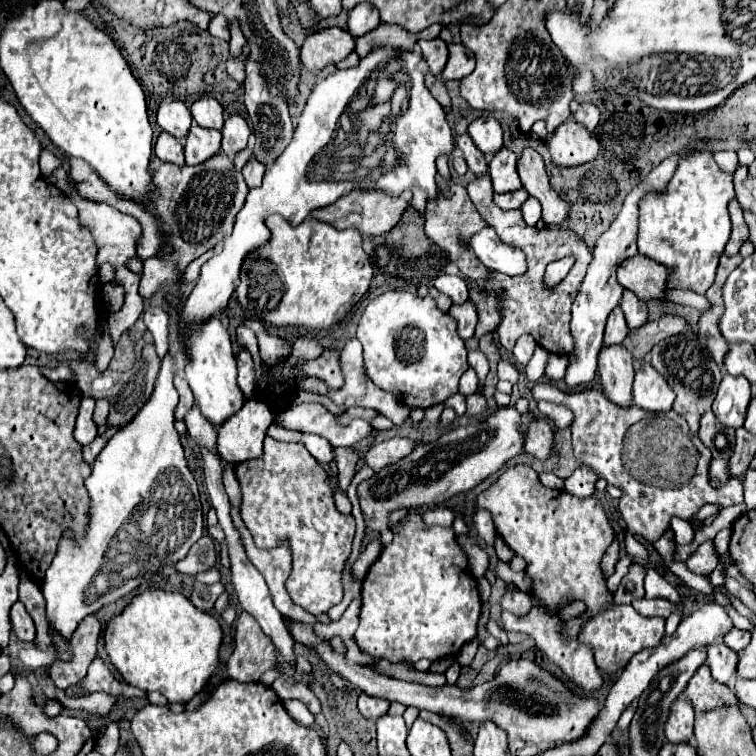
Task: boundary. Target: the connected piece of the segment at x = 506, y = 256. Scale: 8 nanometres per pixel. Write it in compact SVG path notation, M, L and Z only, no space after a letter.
M484 227L470 237L470 247L476 257L488 267L506 275L526 272L526 256L521 249L504 245L492 227Z

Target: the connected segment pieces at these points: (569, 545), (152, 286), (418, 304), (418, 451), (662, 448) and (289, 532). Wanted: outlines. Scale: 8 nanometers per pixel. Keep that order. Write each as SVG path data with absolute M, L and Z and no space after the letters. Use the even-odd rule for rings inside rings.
M516 465L506 469L486 491L482 491L476 499L476 509L486 509L492 515L496 533L506 541L506 545L526 561L526 575L532 579L530 597L550 613L560 611L560 603L582 601L586 611L590 613L588 621L580 627L578 641L586 643L594 651L594 661L600 671L612 675L622 669L630 657L642 649L658 645L664 637L664 619L644 617L632 605L614 603L614 593L606 585L606 577L600 569L600 561L614 539L614 529L608 521L608 515L596 497L576 497L560 489L550 489L540 483L538 473L532 467Z
M216 153L208 161L194 167L162 163L160 169L152 173L152 185L154 189L148 193L148 197L154 201L162 223L170 229L172 253L156 255L144 261L140 279L140 295L144 299L152 297L164 285L176 285L192 259L216 247L226 235L232 233L234 217L244 205L248 193L242 173L234 171L232 161L224 153Z
M388 291L378 295L368 303L364 315L360 317L356 337L364 347L364 367L372 383L398 397L398 401L402 401L402 405L406 407L426 409L430 405L442 403L446 397L458 391L458 379L468 369L466 347L464 341L458 337L456 323L448 317L448 313L442 313L436 307L432 297L420 299L406 291Z
M508 405L490 413L490 421L486 423L456 427L436 441L418 443L410 455L402 457L402 461L380 469L358 485L358 499L368 529L380 533L388 527L390 513L396 509L442 505L450 497L478 485L482 479L498 471L508 459L524 451L524 433L532 419L532 413L518 413L514 405Z
M550 381L534 383L530 395L536 401L546 399L556 405L566 405L574 413L570 425L574 455L580 463L594 469L598 479L606 479L622 491L618 507L630 533L642 535L652 543L670 529L670 517L688 521L706 503L722 507L744 503L744 481L740 477L730 477L730 483L724 485L710 481L712 453L700 439L690 435L686 421L678 413L650 413L636 405L622 409L600 391L588 389L568 395ZM692 447L696 449L698 461L690 475Z
M272 437L264 439L264 455L260 459L244 461L236 465L236 477L242 487L242 507L240 515L246 523L248 531L254 537L256 547L260 549L274 549L280 547L286 539L290 543L292 551L292 573L286 581L288 595L296 605L306 609L312 615L328 613L330 607L334 607L342 599L342 569L352 549L354 539L354 517L342 515L334 507L332 499L332 487L330 477L324 467L308 453L308 449L302 443L284 443L276 441Z

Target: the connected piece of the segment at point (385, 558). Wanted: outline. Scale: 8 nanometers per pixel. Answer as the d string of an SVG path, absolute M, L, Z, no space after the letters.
M410 513L402 523L404 523L404 529L398 535L394 535L392 543L386 549L382 549L380 557L374 561L374 565L370 567L370 571L368 571L368 575L364 579L364 585L362 585L362 611L360 611L360 627L356 629L356 643L364 653L370 653L374 657L388 659L388 661L394 661L394 663L404 661L404 659L416 663L418 659L424 659L424 657L430 659L430 661L444 659L444 657L456 657L458 651L462 649L462 645L476 637L476 623L478 623L478 617L480 617L480 595L478 595L476 579L468 571L466 555L456 545L456 535L454 535L452 529L446 529L446 527L430 527L430 529L426 529L422 525L420 513Z

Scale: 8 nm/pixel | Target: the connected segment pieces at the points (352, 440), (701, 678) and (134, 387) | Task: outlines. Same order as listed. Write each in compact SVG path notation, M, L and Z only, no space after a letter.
M320 403L290 405L276 415L276 423L286 429L298 429L322 435L334 447L352 447L376 431L364 419L354 419L348 427L340 427L334 421L334 415L328 409L324 409Z
M702 665L694 673L692 681L686 687L686 695L692 701L696 711L710 711L710 709L718 709L722 705L738 705L740 709L744 707L728 685L722 685L712 679L708 665Z
M144 345L142 349L142 357L134 363L134 367L126 373L116 373L114 371L108 371L106 373L98 373L96 365L86 361L86 359L76 359L76 361L68 361L68 367L70 371L74 373L76 377L76 383L80 387L80 391L90 391L88 395L94 395L94 397L106 397L110 401L110 415L108 415L108 425L116 425L116 427L122 427L126 425L134 415L136 411L146 403L146 399L152 395L152 389L154 389L154 381L156 381L156 375L158 375L158 369L160 369L160 357L154 349L154 345Z

